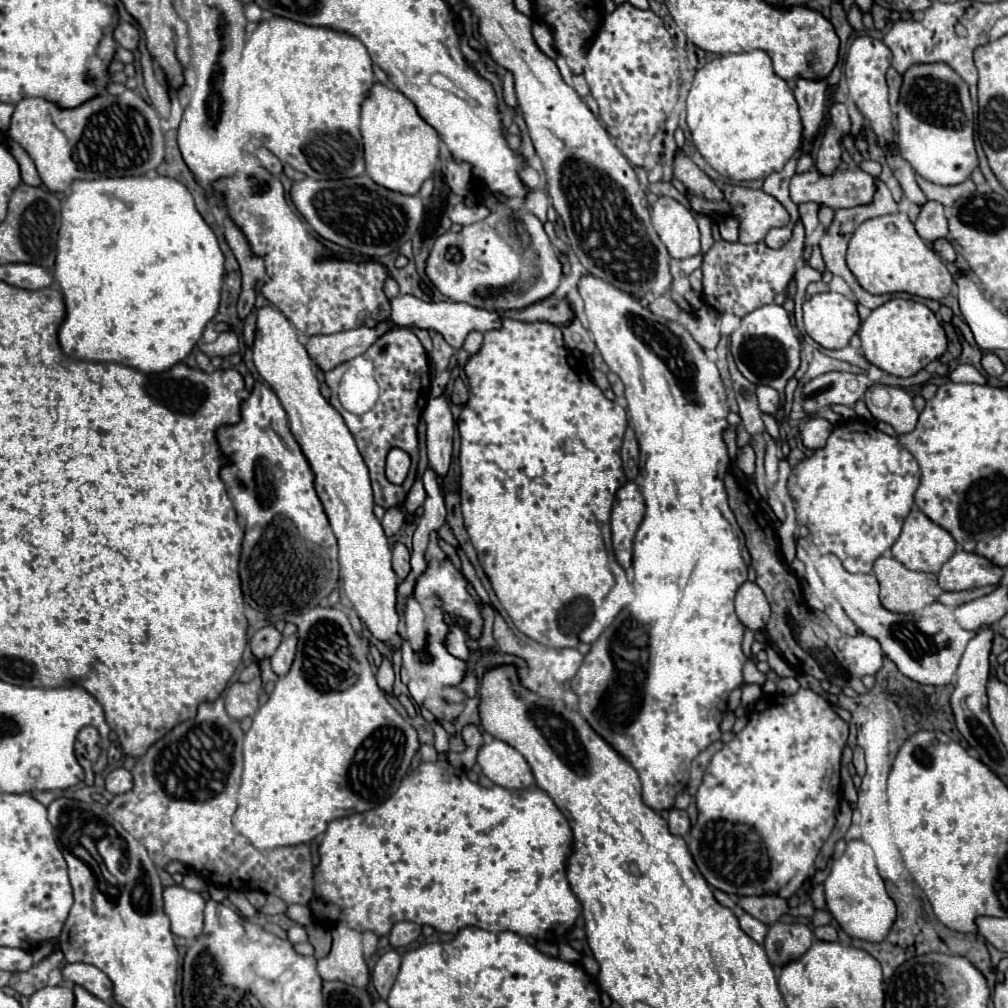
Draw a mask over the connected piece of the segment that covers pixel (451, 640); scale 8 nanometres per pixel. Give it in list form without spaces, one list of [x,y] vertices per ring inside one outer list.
[[[446,617],[446,621],[450,623],[450,633],[446,637],[446,645],[448,645],[448,651],[454,655],[454,657],[460,657],[464,661],[468,661],[468,647],[466,647],[466,637],[462,633],[460,627],[452,625],[452,621]]]

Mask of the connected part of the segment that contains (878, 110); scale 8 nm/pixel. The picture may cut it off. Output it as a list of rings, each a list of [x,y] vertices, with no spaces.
[[[862,35],[851,42],[844,63],[846,81],[848,81],[848,89],[850,89],[848,97],[858,105],[858,109],[862,111],[864,119],[876,133],[882,147],[892,145],[892,141],[894,141],[894,125],[892,125],[894,117],[892,117],[888,100],[889,90],[886,77],[884,77],[890,67],[890,57],[892,57],[890,49],[880,39],[870,39],[870,37]]]

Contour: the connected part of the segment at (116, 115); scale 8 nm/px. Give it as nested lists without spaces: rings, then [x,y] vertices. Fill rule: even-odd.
[[[126,89],[118,97],[104,93],[76,109],[60,109],[46,99],[26,97],[16,105],[6,137],[10,141],[16,141],[32,157],[42,183],[54,193],[68,191],[76,179],[144,175],[156,169],[164,159],[164,133],[160,129],[160,115],[152,105],[148,105],[130,89]]]

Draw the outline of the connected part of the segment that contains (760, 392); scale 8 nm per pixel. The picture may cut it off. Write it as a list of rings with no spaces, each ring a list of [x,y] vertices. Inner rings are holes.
[[[758,385],[756,389],[756,395],[758,395],[758,407],[762,413],[766,415],[776,415],[778,407],[780,407],[780,395],[776,389],[768,387],[768,385]]]

